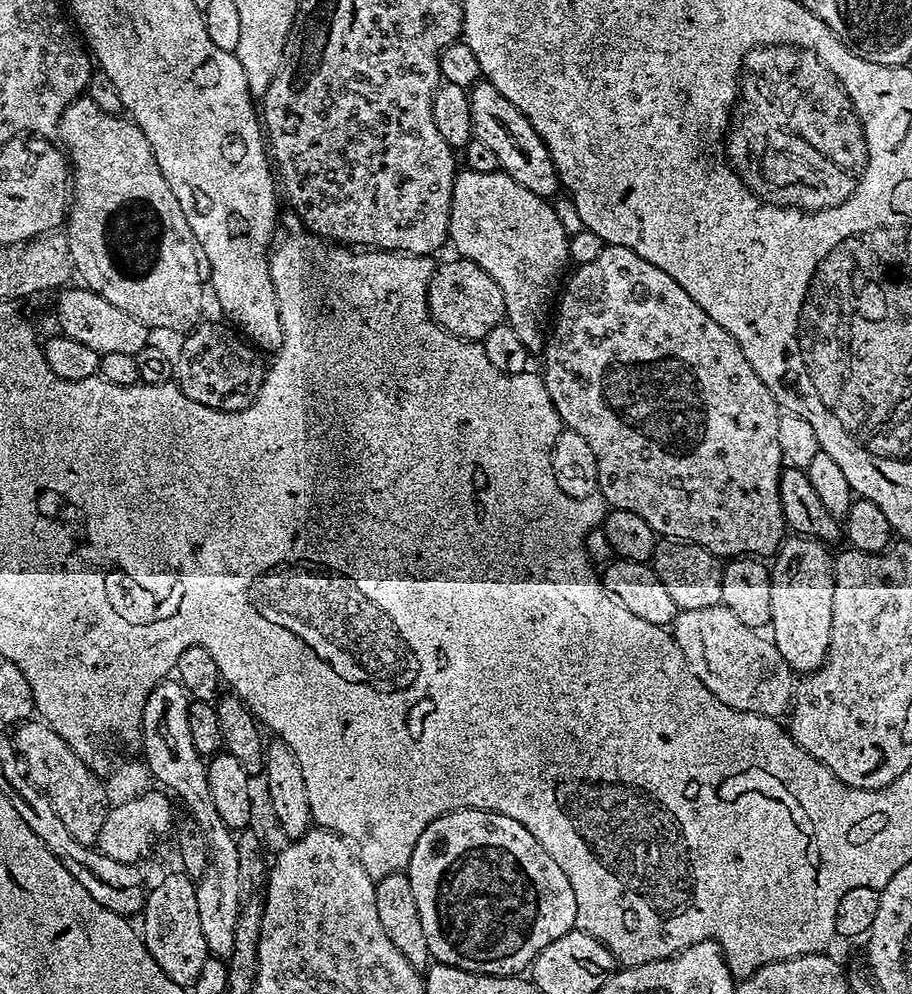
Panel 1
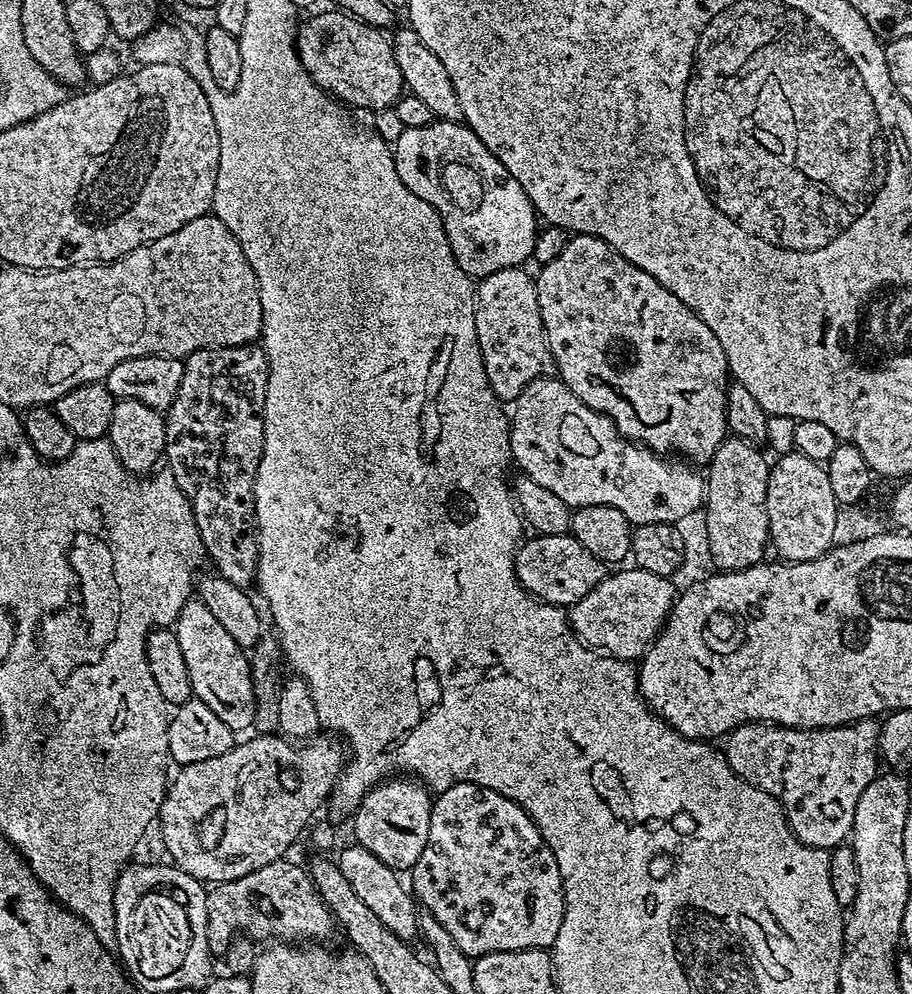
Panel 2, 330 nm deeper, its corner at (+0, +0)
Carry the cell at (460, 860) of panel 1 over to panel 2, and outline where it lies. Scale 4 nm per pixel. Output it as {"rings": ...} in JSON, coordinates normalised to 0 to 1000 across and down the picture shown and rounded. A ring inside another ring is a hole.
{"rings":[[[499,789],[488,797],[481,798],[474,807],[471,839],[467,847],[467,855],[463,855],[463,863],[458,863],[456,870],[450,874],[450,881],[452,881],[450,893],[458,902],[459,908],[464,912],[466,909],[478,921],[475,922],[477,927],[490,936],[501,952],[509,957],[509,961],[514,964],[532,962],[538,958],[567,958],[573,954],[601,956],[612,944],[612,936],[616,932],[616,924],[618,923],[618,881],[612,875],[607,855],[603,855],[603,851],[594,843],[590,831],[583,826],[581,819],[577,817],[575,812],[552,801],[546,795],[537,795],[523,789]]]}

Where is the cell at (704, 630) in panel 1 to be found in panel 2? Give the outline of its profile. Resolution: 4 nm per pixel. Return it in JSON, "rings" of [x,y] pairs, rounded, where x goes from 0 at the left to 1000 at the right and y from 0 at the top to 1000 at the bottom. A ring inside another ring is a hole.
{"rings":[[[696,569],[683,571],[675,573],[681,573],[681,575],[675,575],[672,579],[671,576],[663,578],[662,584],[656,586],[656,590],[651,590],[651,594],[647,594],[647,598],[643,598],[643,602],[626,609],[625,627],[633,642],[639,648],[644,648],[646,652],[651,652],[663,660],[697,666],[719,645],[719,640],[731,626],[732,619],[737,616],[737,608],[740,607],[743,599],[743,592],[737,589],[738,585],[734,580],[713,577],[713,573],[704,573]]]}

